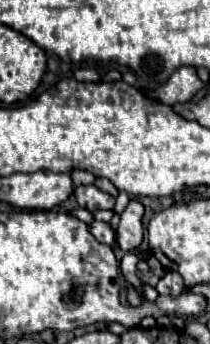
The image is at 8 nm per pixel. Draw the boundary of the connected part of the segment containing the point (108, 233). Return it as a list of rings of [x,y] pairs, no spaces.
[[[92,222],[92,224],[88,224],[88,230],[102,244],[108,244],[110,246],[114,242],[114,230],[106,222]]]

